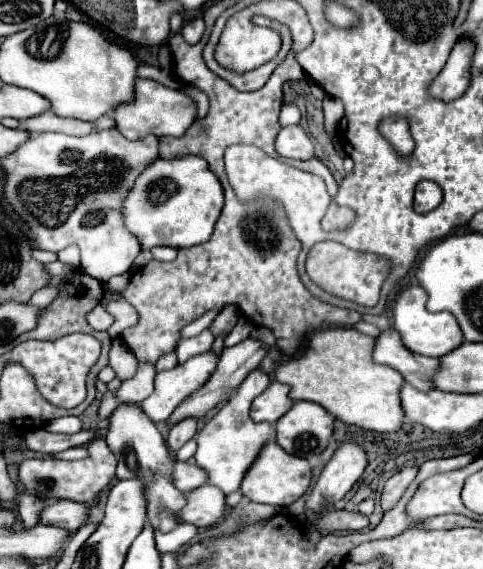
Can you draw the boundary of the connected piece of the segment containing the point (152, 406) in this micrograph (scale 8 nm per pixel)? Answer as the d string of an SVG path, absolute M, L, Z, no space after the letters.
M214 350L192 356L188 362L178 364L172 370L156 372L154 392L140 404L154 422L164 422L170 418L172 410L194 390L198 390L210 374L216 370L218 356Z

